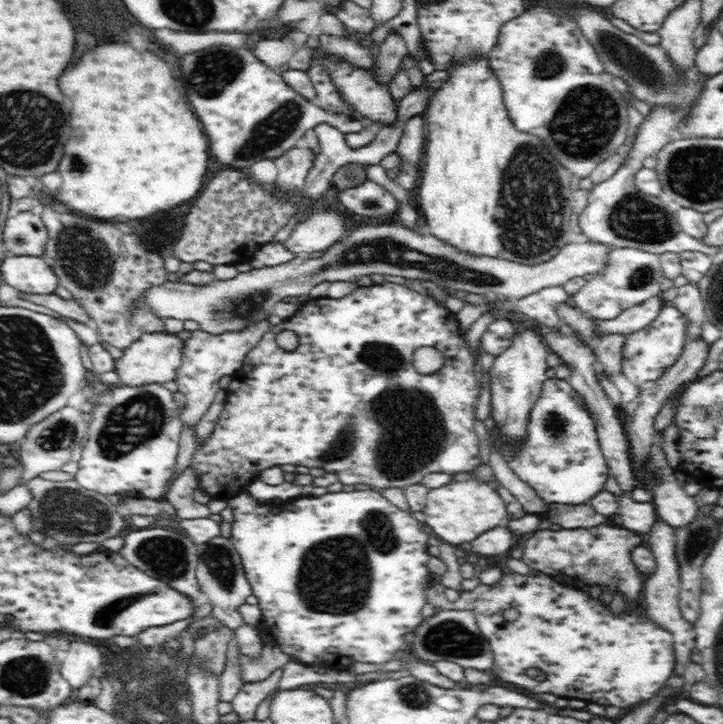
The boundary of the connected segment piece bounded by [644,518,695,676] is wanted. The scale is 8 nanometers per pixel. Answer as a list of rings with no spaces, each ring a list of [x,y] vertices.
[[[662,519],[652,525],[650,529],[650,539],[648,546],[654,553],[656,559],[656,568],[653,574],[645,578],[646,590],[644,590],[644,604],[646,604],[646,612],[648,612],[649,620],[655,621],[660,628],[667,629],[674,637],[674,648],[676,658],[676,668],[674,674],[683,674],[686,664],[691,660],[690,653],[695,647],[695,630],[693,623],[688,622],[681,613],[680,599],[680,565],[676,561],[676,533],[674,527],[670,526]]]

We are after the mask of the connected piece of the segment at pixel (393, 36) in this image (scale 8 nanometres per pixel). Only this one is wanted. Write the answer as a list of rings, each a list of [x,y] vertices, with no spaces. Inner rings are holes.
[[[389,33],[384,43],[380,45],[379,55],[373,65],[379,80],[383,80],[384,84],[390,84],[390,80],[401,68],[404,56],[407,55],[407,45],[404,38],[400,37],[398,33]]]

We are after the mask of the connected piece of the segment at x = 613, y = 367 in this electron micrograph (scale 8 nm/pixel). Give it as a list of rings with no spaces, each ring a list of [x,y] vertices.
[[[624,334],[602,336],[593,348],[597,365],[604,374],[620,374],[622,371],[622,354],[626,337]]]

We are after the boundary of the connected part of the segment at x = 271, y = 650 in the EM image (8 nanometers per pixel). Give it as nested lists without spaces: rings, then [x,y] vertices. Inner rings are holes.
[[[266,644],[258,657],[244,656],[242,666],[244,666],[244,680],[246,682],[260,682],[266,680],[276,669],[280,669],[288,661],[292,660],[290,656],[284,654],[274,644]]]

